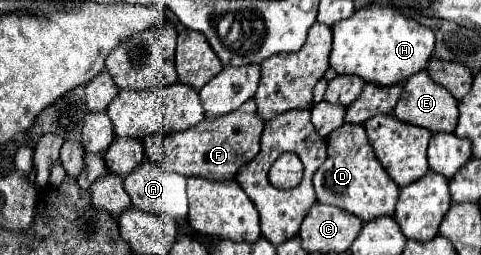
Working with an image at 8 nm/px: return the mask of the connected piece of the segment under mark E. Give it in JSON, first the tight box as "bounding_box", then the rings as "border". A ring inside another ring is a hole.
{"bounding_box":[393,69,459,133],"border":[[[423,69],[423,73],[415,73],[415,77],[407,79],[403,93],[401,93],[401,99],[399,99],[393,113],[399,121],[407,121],[407,123],[413,123],[413,125],[427,127],[433,133],[439,133],[439,131],[453,133],[455,125],[457,125],[457,117],[459,117],[457,105],[459,105],[459,101],[453,99],[451,93],[445,87],[441,87],[439,83],[435,83],[431,79],[431,75]]]}

